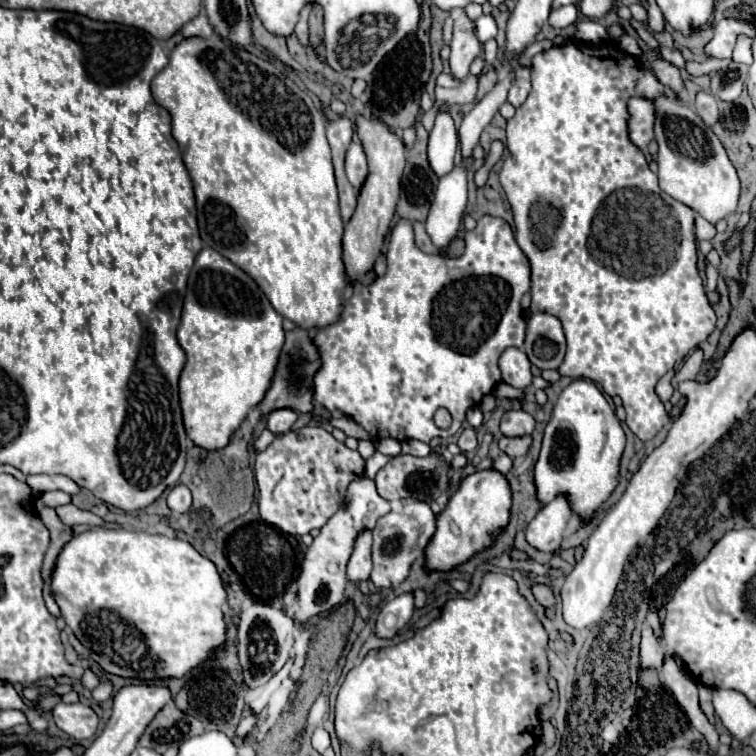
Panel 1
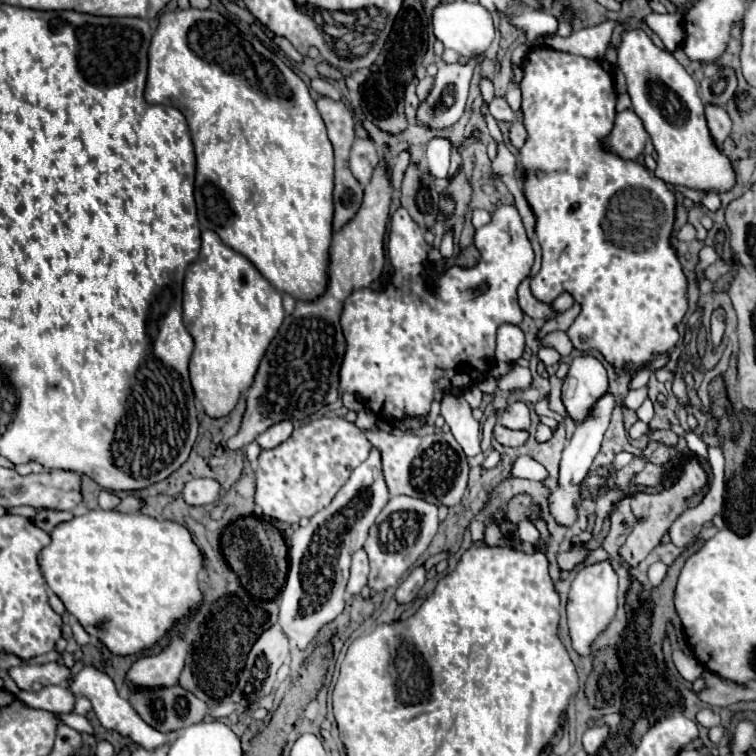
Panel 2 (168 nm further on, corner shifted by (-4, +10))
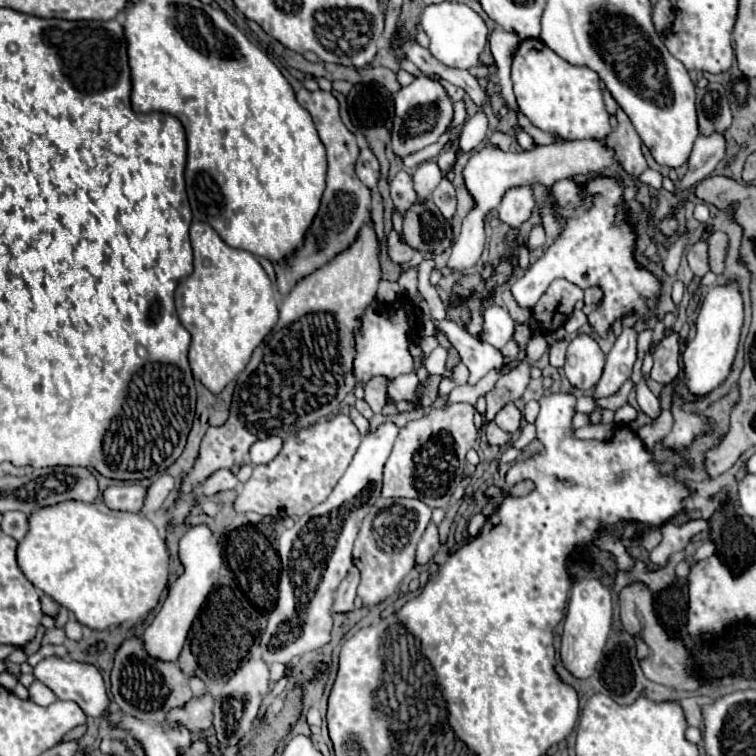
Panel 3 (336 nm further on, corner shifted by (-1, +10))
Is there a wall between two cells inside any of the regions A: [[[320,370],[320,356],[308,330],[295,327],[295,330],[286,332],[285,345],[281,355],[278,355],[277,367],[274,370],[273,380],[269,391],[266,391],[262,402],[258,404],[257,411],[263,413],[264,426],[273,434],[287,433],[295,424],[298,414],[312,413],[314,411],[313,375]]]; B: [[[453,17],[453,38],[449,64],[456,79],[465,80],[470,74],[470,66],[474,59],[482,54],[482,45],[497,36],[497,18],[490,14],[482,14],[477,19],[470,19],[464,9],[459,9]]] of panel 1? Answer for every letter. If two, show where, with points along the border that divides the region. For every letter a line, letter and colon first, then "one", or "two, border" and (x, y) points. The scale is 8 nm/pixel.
A: two, border (298, 413), (288, 407), (282, 407), (272, 410), (264, 417)
B: two, border (474, 20), (474, 33), (481, 45)

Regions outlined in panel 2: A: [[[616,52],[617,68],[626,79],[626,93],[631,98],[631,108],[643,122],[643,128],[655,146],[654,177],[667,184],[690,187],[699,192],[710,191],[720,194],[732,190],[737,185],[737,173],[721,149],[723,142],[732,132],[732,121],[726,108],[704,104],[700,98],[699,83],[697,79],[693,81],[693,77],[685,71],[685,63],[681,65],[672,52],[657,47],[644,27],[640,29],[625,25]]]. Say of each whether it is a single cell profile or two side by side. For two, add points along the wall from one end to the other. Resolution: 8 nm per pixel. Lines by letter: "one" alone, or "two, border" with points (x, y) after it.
A: two, border (704, 104), (703, 112), (708, 134), (720, 148)

